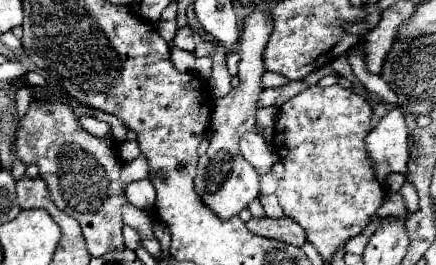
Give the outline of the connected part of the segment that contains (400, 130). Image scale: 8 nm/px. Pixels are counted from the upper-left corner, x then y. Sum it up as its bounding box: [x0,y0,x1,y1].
[367,108,409,184]

